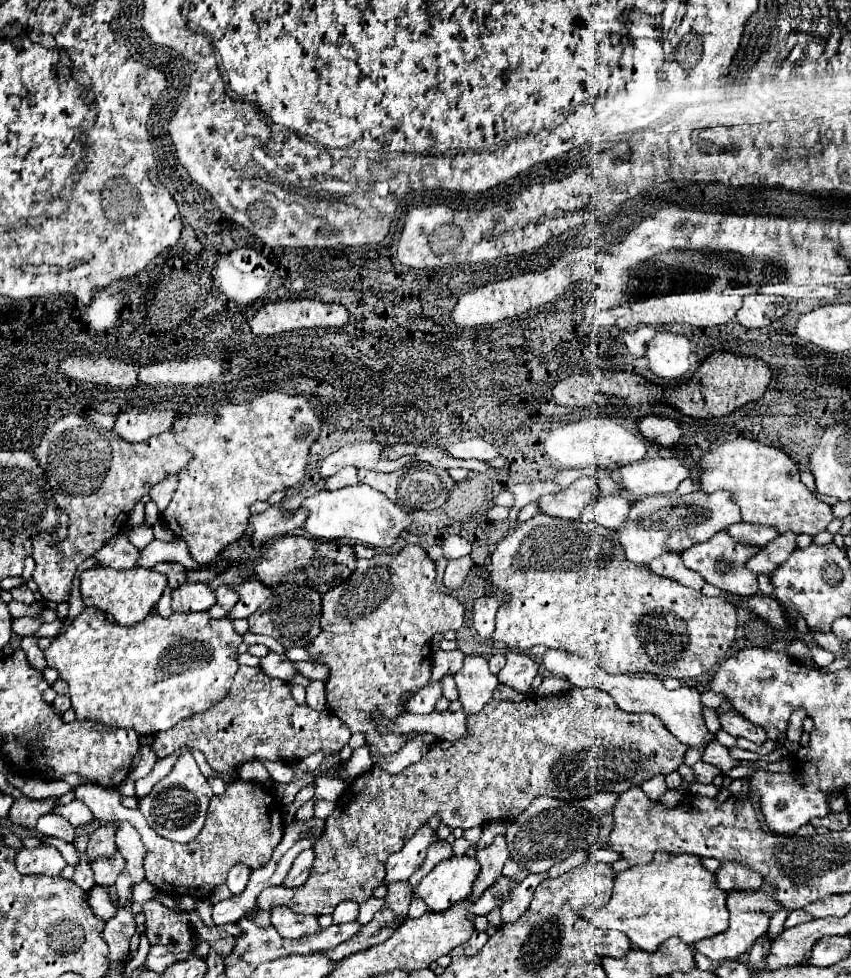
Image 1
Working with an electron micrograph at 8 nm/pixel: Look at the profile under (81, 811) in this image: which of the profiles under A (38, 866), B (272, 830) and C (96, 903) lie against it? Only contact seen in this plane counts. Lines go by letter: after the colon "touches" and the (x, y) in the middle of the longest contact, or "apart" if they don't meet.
A: apart
B: touches (86, 806)
C: apart

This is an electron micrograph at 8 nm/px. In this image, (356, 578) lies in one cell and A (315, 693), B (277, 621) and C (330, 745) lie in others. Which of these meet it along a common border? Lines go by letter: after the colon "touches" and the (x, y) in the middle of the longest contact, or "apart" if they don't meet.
A: touches (324, 695)
B: touches (319, 621)
C: touches (340, 718)

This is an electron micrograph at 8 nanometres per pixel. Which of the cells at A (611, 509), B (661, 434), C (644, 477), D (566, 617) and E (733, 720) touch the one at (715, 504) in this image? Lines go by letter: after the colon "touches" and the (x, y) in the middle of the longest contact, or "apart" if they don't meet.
A: touches (626, 517)
B: apart
C: touches (657, 495)
D: touches (624, 552)
E: apart

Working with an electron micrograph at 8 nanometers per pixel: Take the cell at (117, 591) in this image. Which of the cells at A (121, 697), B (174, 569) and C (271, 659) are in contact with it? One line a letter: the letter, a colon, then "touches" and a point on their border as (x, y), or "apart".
A: touches (134, 623)
B: touches (162, 574)
C: apart

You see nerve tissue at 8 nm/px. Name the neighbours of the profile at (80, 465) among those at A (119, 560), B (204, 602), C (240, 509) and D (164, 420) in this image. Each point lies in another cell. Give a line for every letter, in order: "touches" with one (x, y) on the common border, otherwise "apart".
A: touches (104, 544)
B: apart
C: touches (186, 448)
D: touches (135, 441)

